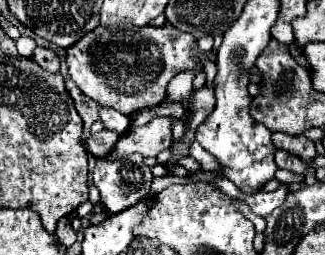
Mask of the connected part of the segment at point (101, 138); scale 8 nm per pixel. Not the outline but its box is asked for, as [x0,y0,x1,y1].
[88,130,118,158]

